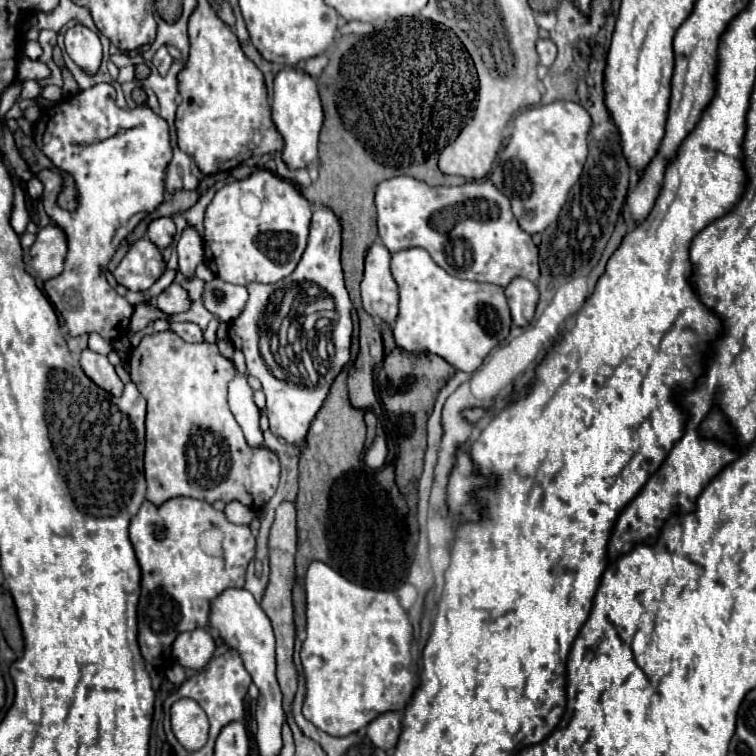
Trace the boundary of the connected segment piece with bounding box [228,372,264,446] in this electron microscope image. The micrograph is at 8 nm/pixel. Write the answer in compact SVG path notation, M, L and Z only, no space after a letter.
M236 374L236 378L230 382L230 394L228 394L230 410L244 430L248 444L262 444L262 430L260 430L260 412L254 404L254 390L246 382L246 374Z

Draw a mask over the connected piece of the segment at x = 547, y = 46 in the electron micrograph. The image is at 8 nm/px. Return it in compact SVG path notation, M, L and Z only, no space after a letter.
M540 38L536 42L536 50L538 50L538 56L540 56L540 64L550 66L554 62L554 58L556 58L556 44L550 38Z

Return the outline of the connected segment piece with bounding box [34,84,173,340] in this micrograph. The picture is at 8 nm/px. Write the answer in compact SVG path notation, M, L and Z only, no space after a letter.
M96 84L88 90L80 90L78 94L56 102L48 108L38 122L34 124L34 140L42 152L56 152L54 166L62 172L68 172L76 180L76 188L80 192L80 206L76 212L62 210L56 202L56 192L60 194L64 188L64 180L60 174L52 170L42 170L38 178L44 182L42 202L48 216L66 232L68 238L68 256L64 262L64 272L44 284L48 298L54 308L62 314L70 336L98 332L106 340L114 340L126 334L130 316L134 312L132 304L126 302L106 280L106 266L112 260L120 243L134 230L160 202L164 192L164 170L172 158L172 148L168 140L168 124L152 114L150 108L138 106L134 110L120 110L116 106L116 90L110 84Z

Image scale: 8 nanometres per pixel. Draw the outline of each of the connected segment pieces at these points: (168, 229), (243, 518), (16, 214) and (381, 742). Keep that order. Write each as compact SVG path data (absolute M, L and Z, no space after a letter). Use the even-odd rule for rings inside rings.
M156 218L150 222L148 226L148 238L160 248L164 250L168 244L172 244L172 238L176 234L176 228L174 228L174 222L172 218Z
M228 502L224 514L234 524L250 524L252 516L254 516L254 512L250 508L246 508L246 506L238 504L238 502Z
M20 190L20 194L22 196L18 196L18 192L16 192L16 196L14 196L14 210L12 210L12 218L10 218L12 228L18 236L22 236L26 232L26 226L28 226L28 212L26 212L26 206L24 206L26 194L24 194L24 190Z
M396 710L384 712L368 724L368 736L378 744L378 748L390 752L400 736L400 718L402 714Z

